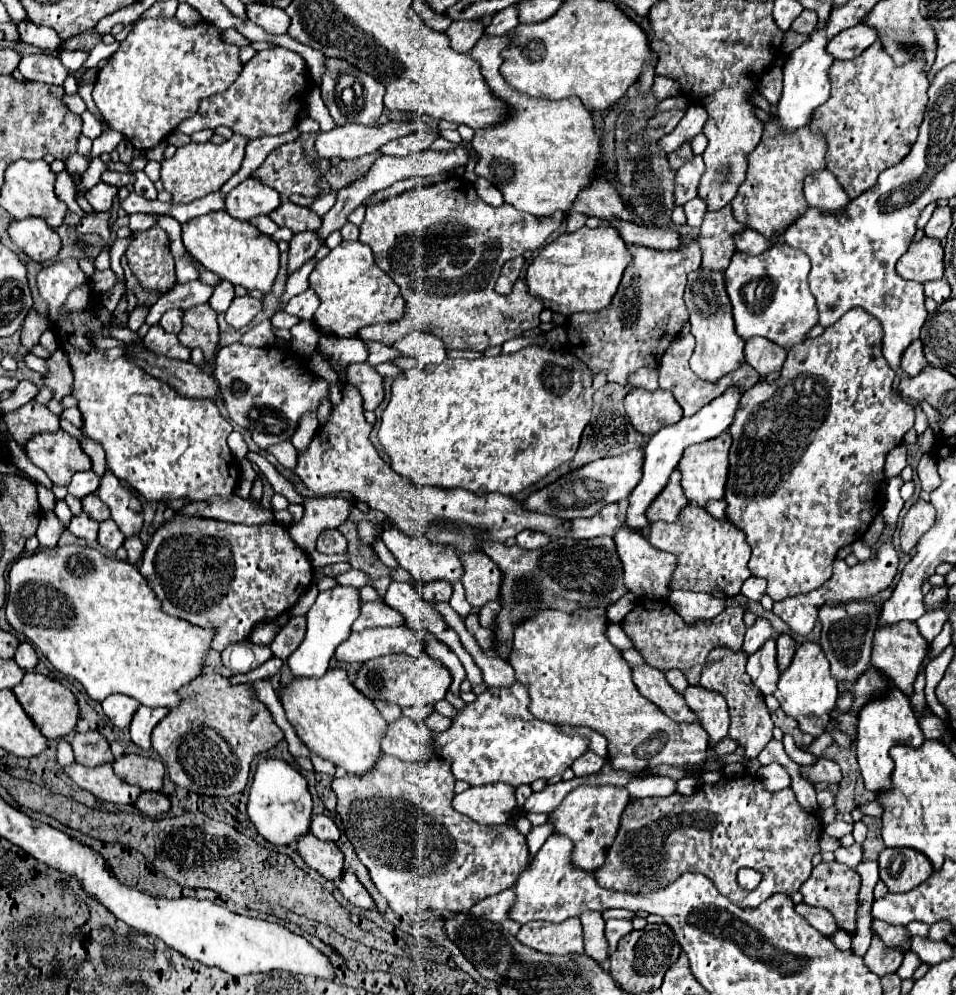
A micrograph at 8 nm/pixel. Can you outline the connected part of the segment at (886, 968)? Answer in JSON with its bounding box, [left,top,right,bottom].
[863,937,903,977]

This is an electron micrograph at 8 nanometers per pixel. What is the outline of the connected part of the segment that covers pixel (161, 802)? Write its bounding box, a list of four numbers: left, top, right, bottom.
[135,791,171,817]

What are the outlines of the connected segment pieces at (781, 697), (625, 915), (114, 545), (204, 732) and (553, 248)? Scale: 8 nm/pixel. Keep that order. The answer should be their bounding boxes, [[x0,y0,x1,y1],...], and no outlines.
[[773,641,837,737],[602,909,635,921],[97,519,125,553],[151,673,283,797],[525,227,631,313]]

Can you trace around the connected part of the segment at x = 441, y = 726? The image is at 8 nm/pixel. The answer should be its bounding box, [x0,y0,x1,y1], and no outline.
[421,713,451,733]

